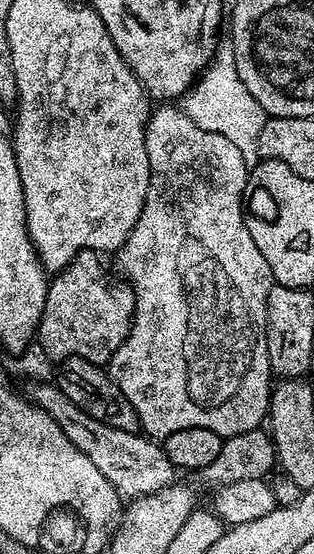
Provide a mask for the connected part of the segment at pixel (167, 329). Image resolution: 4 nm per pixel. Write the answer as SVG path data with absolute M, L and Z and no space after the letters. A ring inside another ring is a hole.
M157 105L152 108L145 126L145 148L149 162L147 201L143 205L143 213L139 213L139 221L135 221L135 229L131 229L125 244L115 252L117 267L125 274L122 275L124 282L133 289L133 323L123 345L115 349L107 365L109 377L121 390L123 397L131 401L131 409L135 409L141 422L140 430L154 441L163 441L171 433L179 433L179 429L196 427L211 429L211 433L222 437L258 430L266 422L269 413L271 372L265 318L269 290L275 284L267 261L263 261L263 253L259 253L251 233L247 233L245 228L243 200L247 195L245 182L249 176L250 164L243 161L243 153L239 153L239 149L235 149L235 145L227 141L227 137L219 137L219 133L207 133L207 129L199 129L199 125L195 125L195 121L191 121L191 117L187 117L185 111L177 105Z

